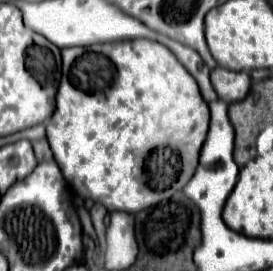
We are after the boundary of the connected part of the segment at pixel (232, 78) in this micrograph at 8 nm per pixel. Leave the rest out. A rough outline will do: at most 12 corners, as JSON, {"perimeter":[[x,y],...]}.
{"perimeter":[[214,68],[210,78],[226,104],[246,98],[246,72]]}

